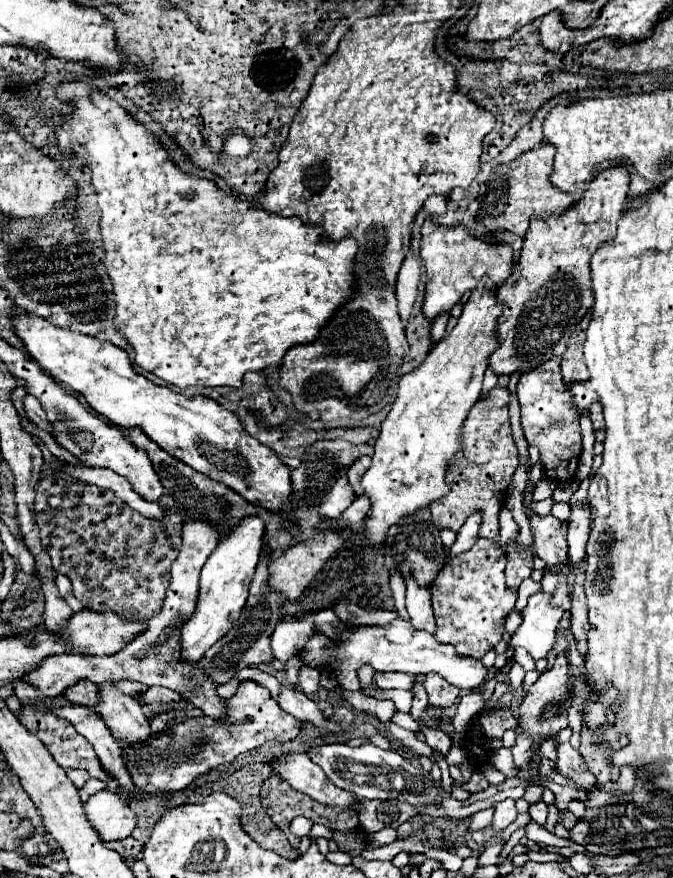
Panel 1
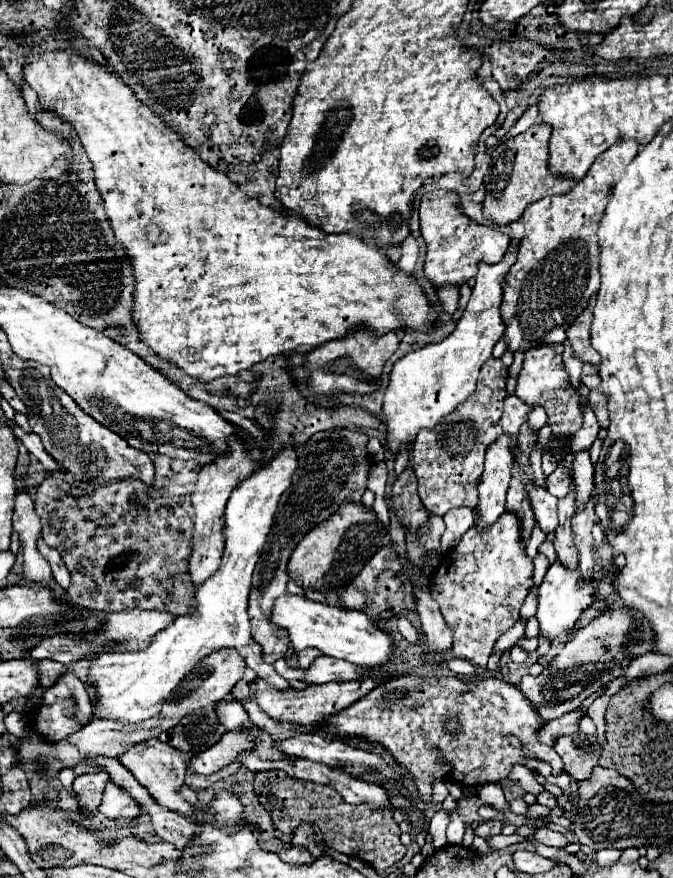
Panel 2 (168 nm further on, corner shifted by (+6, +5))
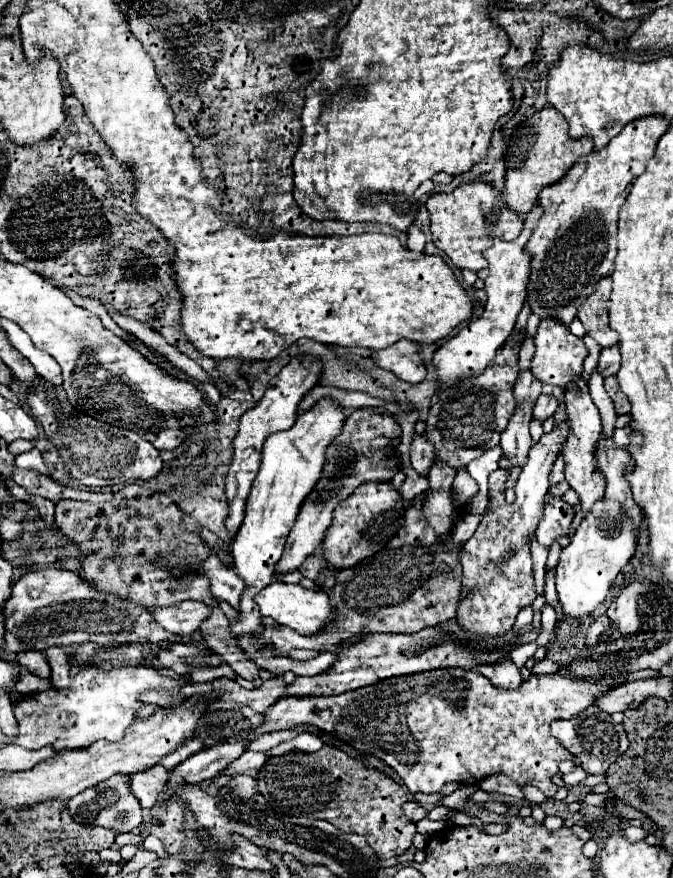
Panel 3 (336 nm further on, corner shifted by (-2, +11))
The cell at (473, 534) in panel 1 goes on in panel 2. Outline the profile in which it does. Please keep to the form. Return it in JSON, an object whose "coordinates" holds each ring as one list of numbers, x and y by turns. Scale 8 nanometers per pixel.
{"coordinates":[[502,434,498,442,486,450,484,472,478,484,478,506,474,522,478,530,494,524,504,512,506,490,512,478,512,464,514,460,510,458,510,450,506,450,506,434]]}

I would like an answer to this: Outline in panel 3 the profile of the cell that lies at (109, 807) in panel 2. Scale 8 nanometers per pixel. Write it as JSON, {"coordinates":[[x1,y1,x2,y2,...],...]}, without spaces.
{"coordinates":[[158,764,144,772,132,774,130,780,132,780,132,792,140,800,142,808,150,810,158,802,160,792,164,792,164,786,168,784,168,770,162,764]]}

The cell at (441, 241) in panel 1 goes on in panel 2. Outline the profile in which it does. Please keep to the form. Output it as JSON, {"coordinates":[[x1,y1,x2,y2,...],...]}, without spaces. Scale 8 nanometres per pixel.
{"coordinates":[[432,190,420,202,420,232,426,242,424,274,436,286,462,286,478,272,478,262,496,264,504,258,510,238,490,226,476,224,456,208,458,196,450,190]]}

